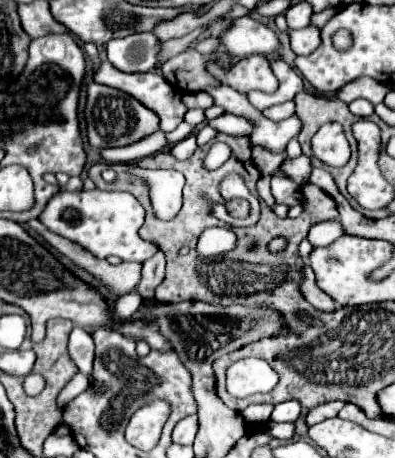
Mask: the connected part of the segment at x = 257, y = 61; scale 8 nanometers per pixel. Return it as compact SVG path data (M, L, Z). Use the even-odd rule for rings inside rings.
M252 54L248 58L242 58L228 70L222 70L214 60L210 60L206 64L206 70L210 70L210 74L214 74L214 78L218 78L220 84L226 84L242 94L248 94L250 90L260 92L278 90L278 80L272 74L268 58L264 54Z

